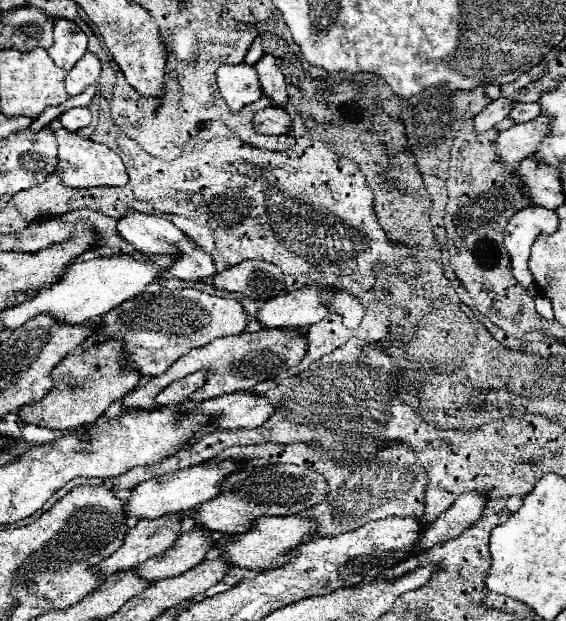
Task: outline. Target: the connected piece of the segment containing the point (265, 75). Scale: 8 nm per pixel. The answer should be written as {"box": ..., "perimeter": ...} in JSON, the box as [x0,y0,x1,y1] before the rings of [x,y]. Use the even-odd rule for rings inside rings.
{"box":[256,55,288,109],"perimeter":[[[262,55],[260,61],[256,63],[256,71],[262,83],[264,93],[282,109],[286,107],[288,95],[286,95],[286,83],[284,83],[284,75],[280,71],[280,67],[276,65],[272,55]]]}

